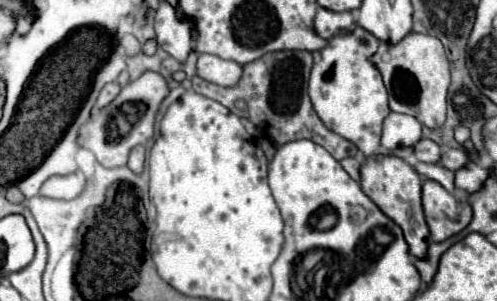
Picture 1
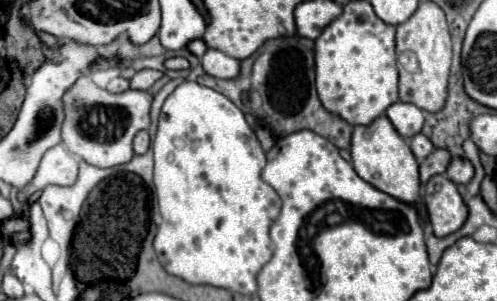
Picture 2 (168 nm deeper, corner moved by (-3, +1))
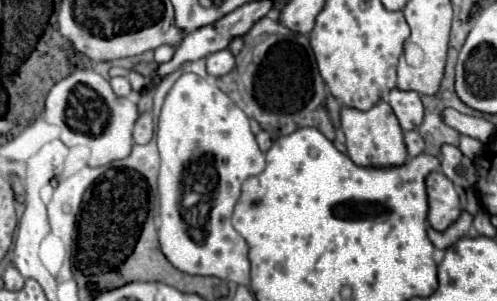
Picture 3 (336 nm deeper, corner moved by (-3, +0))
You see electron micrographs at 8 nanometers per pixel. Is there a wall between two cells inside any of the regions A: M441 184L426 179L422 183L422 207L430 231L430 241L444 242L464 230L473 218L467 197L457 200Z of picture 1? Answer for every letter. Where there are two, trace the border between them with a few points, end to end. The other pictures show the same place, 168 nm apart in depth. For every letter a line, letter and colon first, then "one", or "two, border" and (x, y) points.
A: one

